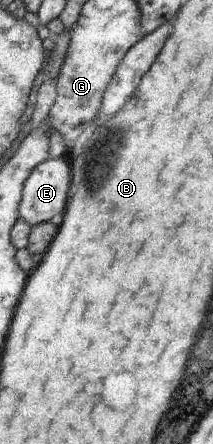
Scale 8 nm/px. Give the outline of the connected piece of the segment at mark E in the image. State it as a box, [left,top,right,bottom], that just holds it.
[20,156,72,227]

